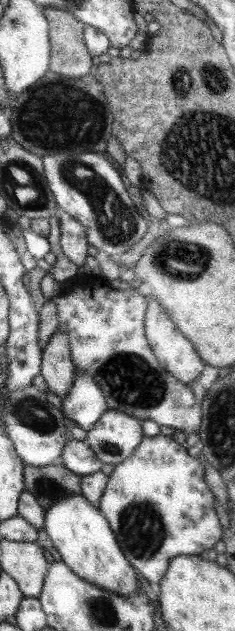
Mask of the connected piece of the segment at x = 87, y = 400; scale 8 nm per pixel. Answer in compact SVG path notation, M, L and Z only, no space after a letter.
M75 374L68 395L62 399L63 416L88 432L108 409L107 397L99 383L87 374Z

